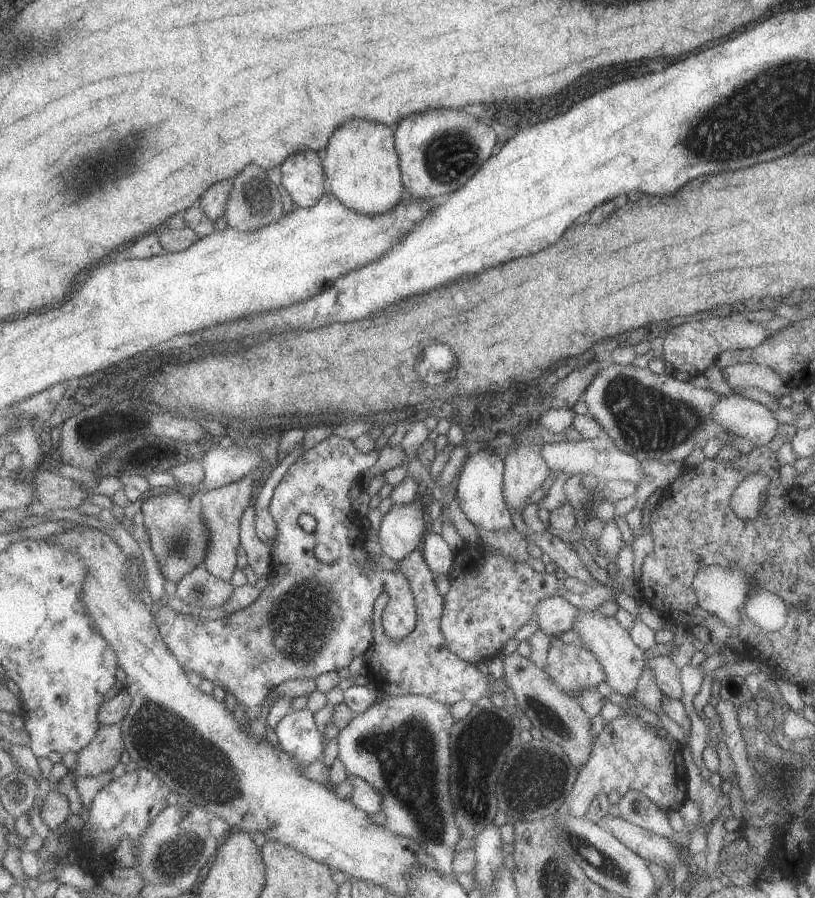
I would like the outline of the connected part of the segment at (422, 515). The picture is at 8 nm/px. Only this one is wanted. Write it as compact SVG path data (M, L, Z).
M424 495L408 504L393 505L385 515L379 537L384 554L402 562L416 548L423 548L430 533L430 519Z

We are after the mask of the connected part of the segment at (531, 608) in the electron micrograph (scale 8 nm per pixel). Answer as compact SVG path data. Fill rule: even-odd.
M466 540L461 550L457 551L457 558L452 568L450 578L453 590L445 595L446 612L442 622L442 630L446 634L448 646L454 654L464 658L466 662L478 664L488 662L491 658L503 658L502 648L509 640L516 638L516 634L534 618L538 605L544 597L564 595L575 604L579 610L598 610L604 602L616 602L615 595L622 590L628 580L634 581L634 550L633 543L622 542L620 552L616 556L616 572L609 574L609 584L602 584L596 580L594 586L582 584L578 578L563 575L540 573L527 562L520 562L513 556L494 553L490 545L481 540L476 543Z

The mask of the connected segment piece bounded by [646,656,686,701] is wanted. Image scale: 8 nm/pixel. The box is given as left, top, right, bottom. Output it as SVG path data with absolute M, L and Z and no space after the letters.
M670 656L649 657L646 659L646 667L653 672L658 688L664 695L686 701L680 680L681 668L672 662Z

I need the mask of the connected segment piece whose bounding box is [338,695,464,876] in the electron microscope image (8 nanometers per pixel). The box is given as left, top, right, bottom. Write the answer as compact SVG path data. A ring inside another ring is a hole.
M420 695L387 697L368 712L357 714L351 726L340 730L338 754L349 774L365 778L382 792L387 815L385 827L398 836L408 836L420 842L432 854L438 868L454 876L457 875L456 848L464 837L452 796L452 730L456 723L452 706L438 702L436 698Z

